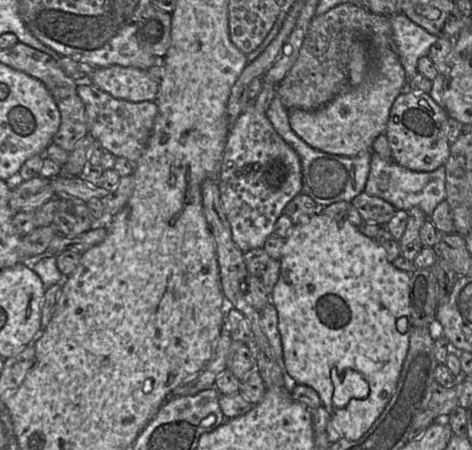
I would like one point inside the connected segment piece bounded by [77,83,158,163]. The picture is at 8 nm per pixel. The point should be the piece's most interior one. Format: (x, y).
(123, 128)

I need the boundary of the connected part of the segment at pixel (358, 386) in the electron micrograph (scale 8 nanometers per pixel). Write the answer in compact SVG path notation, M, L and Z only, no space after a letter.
M332 368L331 380L334 387L332 401L336 408L345 407L352 398L368 397L369 385L364 377L355 370Z

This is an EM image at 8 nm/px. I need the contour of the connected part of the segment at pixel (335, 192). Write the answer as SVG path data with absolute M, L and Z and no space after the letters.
M276 93L266 115L275 131L298 154L302 168L302 194L311 197L316 204L327 207L336 202L352 202L352 200L364 192L370 171L372 151L366 151L356 157L343 157L321 152L309 146L293 132L288 110L282 104L280 96Z

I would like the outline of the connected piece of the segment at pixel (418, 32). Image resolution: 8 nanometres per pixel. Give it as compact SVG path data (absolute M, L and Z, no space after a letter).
M403 13L390 15L389 19L395 52L405 72L407 90L407 84L418 73L418 60L428 55L430 47L439 38L415 24Z

